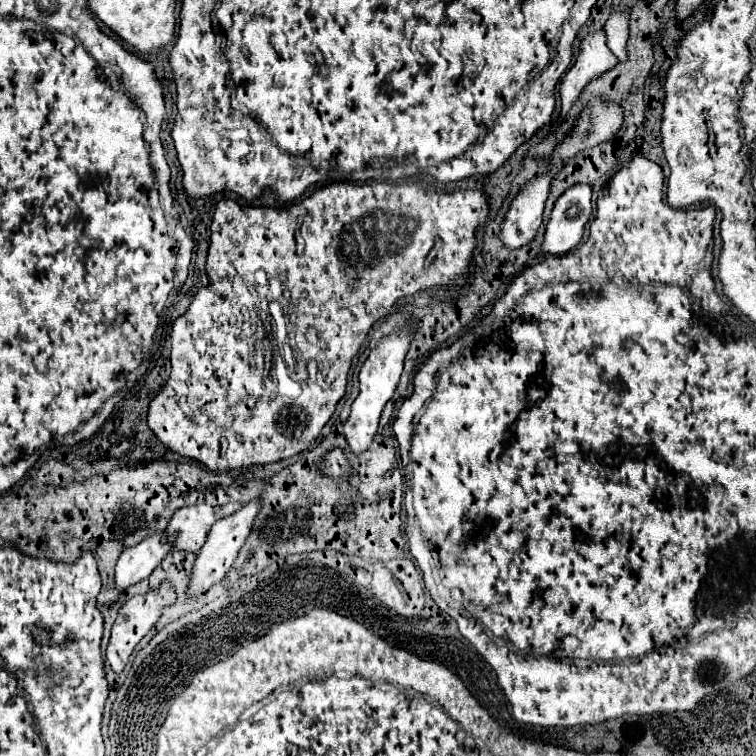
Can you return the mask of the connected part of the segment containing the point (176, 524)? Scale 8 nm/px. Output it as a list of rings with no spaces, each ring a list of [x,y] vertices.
[[[206,503],[194,507],[182,507],[170,519],[164,537],[174,537],[172,541],[174,551],[186,551],[196,555],[206,543],[210,527],[238,509],[240,509],[238,503],[230,503],[224,507],[210,507]]]

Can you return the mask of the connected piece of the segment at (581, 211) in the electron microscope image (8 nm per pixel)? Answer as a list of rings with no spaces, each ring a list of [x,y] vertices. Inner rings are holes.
[[[574,185],[556,201],[552,215],[546,223],[540,253],[564,255],[580,243],[584,235],[584,225],[592,215],[590,199],[592,189],[588,185]]]

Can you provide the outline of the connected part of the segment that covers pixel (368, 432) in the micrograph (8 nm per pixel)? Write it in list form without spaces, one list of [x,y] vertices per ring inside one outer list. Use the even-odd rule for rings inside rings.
[[[398,331],[394,335],[382,337],[380,345],[376,349],[372,349],[370,357],[366,359],[366,363],[364,363],[360,375],[358,375],[360,395],[352,403],[352,413],[350,413],[348,421],[344,423],[344,437],[346,437],[348,447],[354,455],[364,453],[376,437],[382,409],[396,393],[396,387],[398,387],[398,381],[400,381],[400,375],[402,375],[402,369],[404,369],[404,357],[408,353],[408,343],[410,343],[410,333],[408,331]]]

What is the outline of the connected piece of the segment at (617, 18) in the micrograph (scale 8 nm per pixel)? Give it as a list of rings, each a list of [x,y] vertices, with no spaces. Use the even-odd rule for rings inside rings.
[[[614,13],[608,23],[612,25],[606,25],[604,31],[606,31],[606,39],[608,39],[608,47],[610,51],[616,55],[616,59],[620,63],[624,63],[628,59],[628,51],[626,51],[626,41],[628,41],[628,23],[622,23],[622,21],[628,21],[628,17],[624,13]]]

